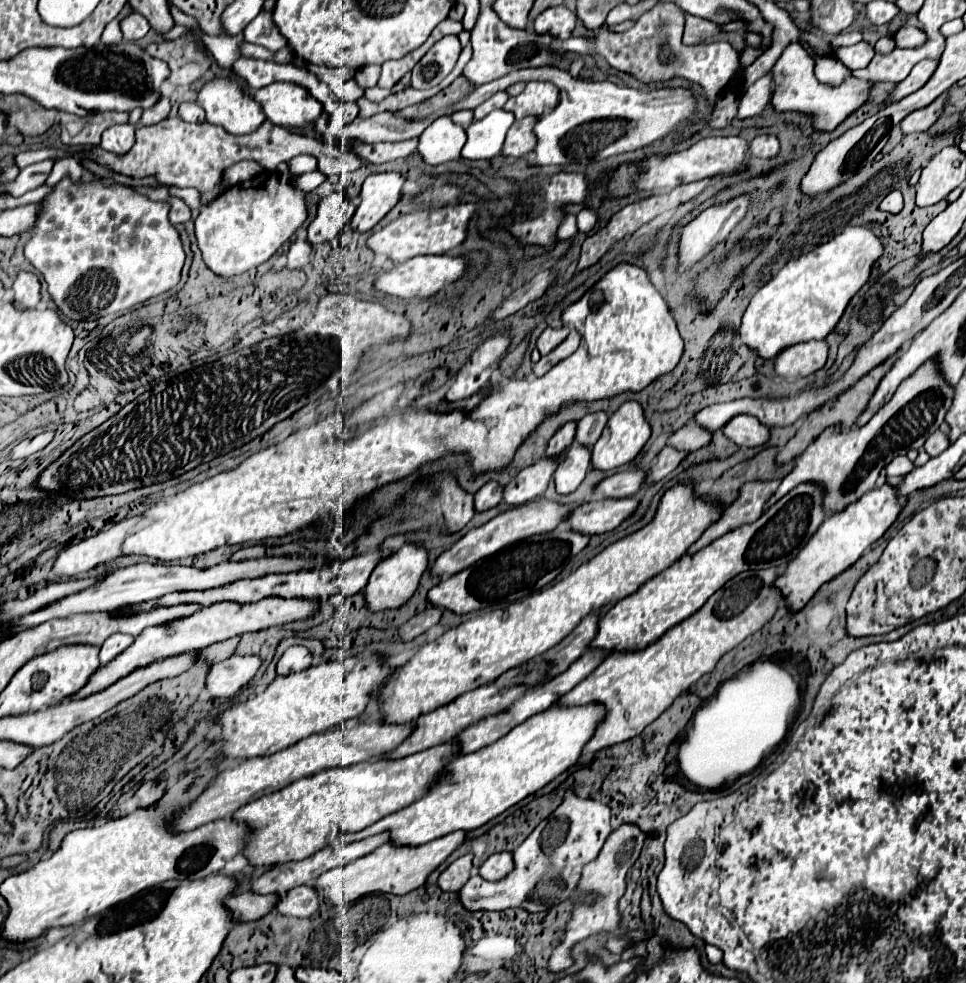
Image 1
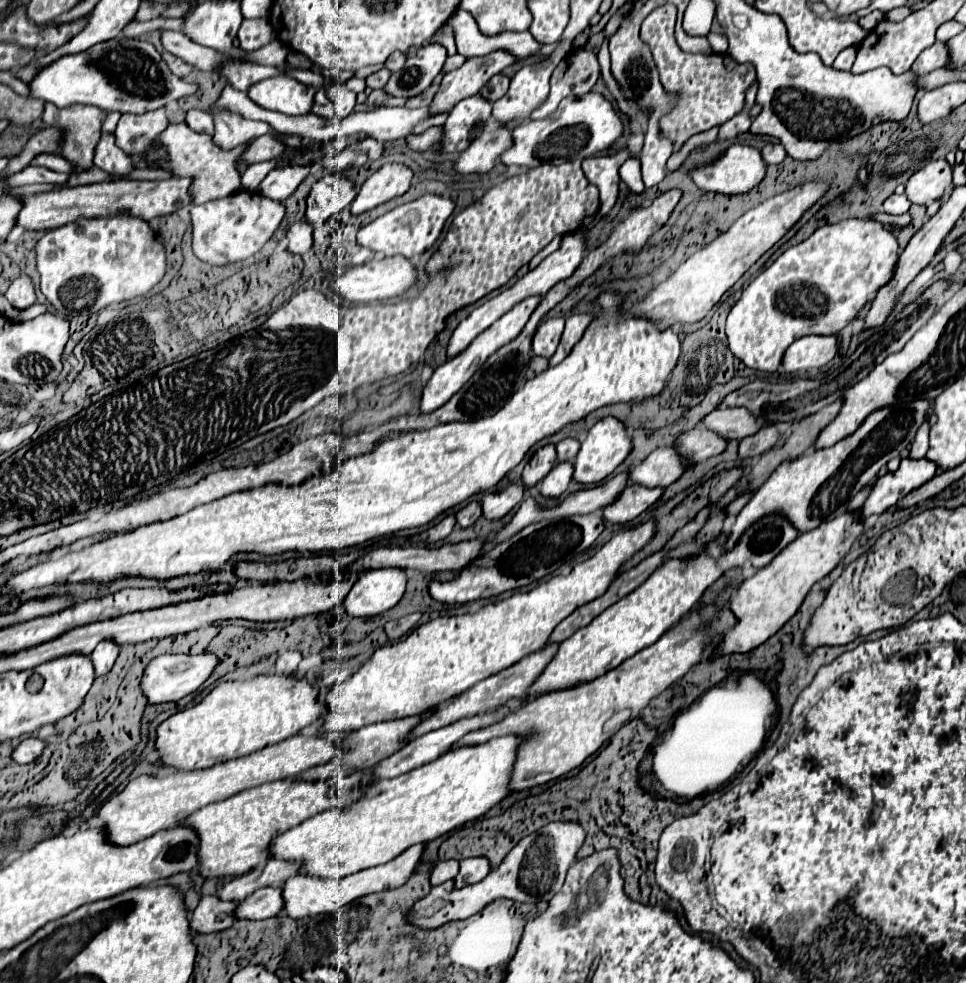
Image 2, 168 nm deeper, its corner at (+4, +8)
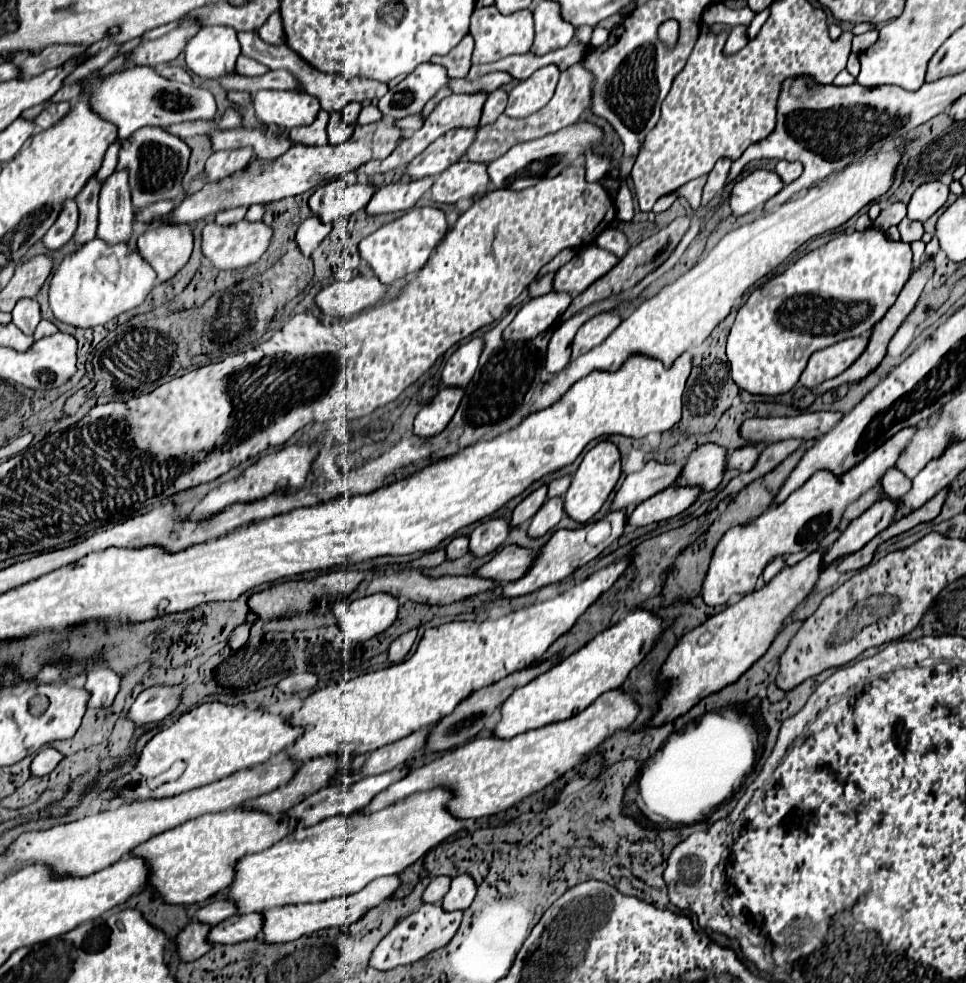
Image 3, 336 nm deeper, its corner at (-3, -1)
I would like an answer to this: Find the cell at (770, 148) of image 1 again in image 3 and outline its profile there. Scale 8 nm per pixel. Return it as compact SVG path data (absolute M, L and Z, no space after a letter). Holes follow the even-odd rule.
M779 161L775 167L775 173L781 177L783 183L791 183L801 175L803 167L799 161Z

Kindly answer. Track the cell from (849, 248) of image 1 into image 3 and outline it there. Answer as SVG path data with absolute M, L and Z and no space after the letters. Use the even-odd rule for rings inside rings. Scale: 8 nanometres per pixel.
M869 227L865 231L841 233L829 243L809 251L785 273L773 277L763 287L755 289L747 303L739 309L737 319L727 339L727 359L731 377L749 393L781 395L787 393L807 365L811 353L835 345L843 339L867 333L897 301L899 291L911 273L911 247L903 241L889 241L883 231Z

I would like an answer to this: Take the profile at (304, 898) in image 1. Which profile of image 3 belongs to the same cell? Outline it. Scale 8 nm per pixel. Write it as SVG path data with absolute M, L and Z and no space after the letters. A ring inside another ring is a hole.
M251 913L251 915L233 915L221 923L217 923L211 933L211 943L223 943L233 945L247 939L255 939L263 929L263 913Z

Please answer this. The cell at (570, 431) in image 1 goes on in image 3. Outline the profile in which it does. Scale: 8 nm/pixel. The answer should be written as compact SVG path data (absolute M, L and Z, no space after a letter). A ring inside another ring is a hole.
M541 485L539 489L535 489L533 493L529 493L529 495L515 507L515 511L513 511L513 515L511 515L511 525L515 527L515 525L521 525L521 523L525 523L527 519L531 519L531 517L537 513L537 509L545 503L545 499L547 499L547 485Z

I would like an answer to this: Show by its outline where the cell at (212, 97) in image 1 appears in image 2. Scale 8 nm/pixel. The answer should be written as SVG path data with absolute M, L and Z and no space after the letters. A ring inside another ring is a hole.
M216 110L214 114L214 126L216 126L216 134L214 134L214 142L222 148L222 150L232 150L240 144L246 144L254 138L260 138L270 130L270 126L266 126L264 122L252 122L252 120L244 120L238 114L232 112L220 112Z

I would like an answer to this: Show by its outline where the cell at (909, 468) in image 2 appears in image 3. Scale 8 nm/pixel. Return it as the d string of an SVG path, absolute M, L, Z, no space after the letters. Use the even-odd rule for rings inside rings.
M889 497L873 503L863 515L853 519L849 527L841 533L841 537L825 551L823 567L827 567L833 559L847 557L855 553L855 549L861 549L865 543L869 543L877 533L881 533L889 523L895 521L897 509L899 503Z

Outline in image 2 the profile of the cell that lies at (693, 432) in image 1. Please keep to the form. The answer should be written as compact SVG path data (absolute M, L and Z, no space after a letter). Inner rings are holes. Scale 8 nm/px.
M718 408L700 422L700 426L718 432L722 438L738 442L746 436L756 434L756 430L760 430L766 424L768 422L758 420L746 408Z

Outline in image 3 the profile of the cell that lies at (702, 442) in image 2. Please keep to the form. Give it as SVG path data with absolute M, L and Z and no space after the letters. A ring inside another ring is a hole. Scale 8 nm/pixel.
M745 445L733 451L727 451L727 467L747 471L753 467L755 459L759 457L759 449L755 445Z

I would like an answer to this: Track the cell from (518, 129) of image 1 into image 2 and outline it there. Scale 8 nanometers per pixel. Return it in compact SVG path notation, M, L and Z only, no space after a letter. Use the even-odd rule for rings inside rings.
M496 120L486 124L486 130L476 138L468 150L464 150L454 162L458 174L486 174L494 168L500 154L512 144L510 130L504 130Z

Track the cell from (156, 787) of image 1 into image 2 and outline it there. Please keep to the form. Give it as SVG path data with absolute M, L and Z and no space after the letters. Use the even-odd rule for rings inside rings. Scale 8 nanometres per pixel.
M292 736L278 744L272 744L268 748L262 748L258 752L252 752L242 758L228 760L224 764L216 764L206 770L194 770L194 772L170 772L168 776L156 778L156 776L138 776L134 778L120 794L106 800L100 810L94 814L92 824L102 826L106 832L106 840L114 846L128 846L134 842L140 842L160 830L172 828L180 822L184 822L192 812L200 810L206 804L226 800L242 790L296 778L300 772L330 762L342 754L332 738L328 736Z

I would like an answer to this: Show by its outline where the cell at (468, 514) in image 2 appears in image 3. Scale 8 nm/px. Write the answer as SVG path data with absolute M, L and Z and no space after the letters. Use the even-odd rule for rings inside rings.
M457 535L447 545L447 559L457 559L459 555L465 555L469 551L469 535Z

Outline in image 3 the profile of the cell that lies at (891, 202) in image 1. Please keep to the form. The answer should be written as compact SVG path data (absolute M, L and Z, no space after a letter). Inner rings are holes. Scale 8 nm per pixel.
M905 217L899 223L899 231L901 231L901 239L907 241L907 243L911 243L911 241L921 239L921 235L923 235L923 223L921 221L911 221L911 219Z

